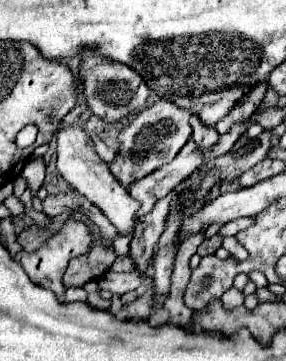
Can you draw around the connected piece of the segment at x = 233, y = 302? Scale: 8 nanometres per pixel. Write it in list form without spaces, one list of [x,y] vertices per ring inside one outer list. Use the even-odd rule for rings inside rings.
[[[229,288],[223,296],[221,296],[221,302],[223,302],[223,308],[237,308],[243,304],[243,292],[235,290],[235,288]]]

